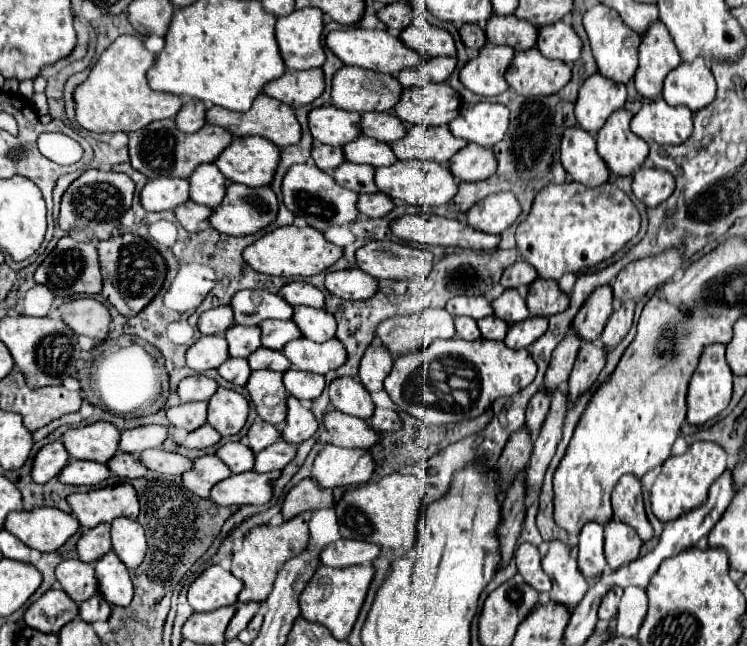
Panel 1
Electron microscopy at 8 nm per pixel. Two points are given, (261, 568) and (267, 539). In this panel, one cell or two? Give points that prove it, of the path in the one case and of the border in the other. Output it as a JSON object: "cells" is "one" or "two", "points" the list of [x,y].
{"cells":"one","points":[[266,555]]}

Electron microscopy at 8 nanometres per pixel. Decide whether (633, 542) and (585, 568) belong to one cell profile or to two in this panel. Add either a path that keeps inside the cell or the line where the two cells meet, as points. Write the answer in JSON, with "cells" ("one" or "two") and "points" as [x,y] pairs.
{"cells":"two","points":[[605,526],[603,533],[604,554],[607,560],[608,570]]}

